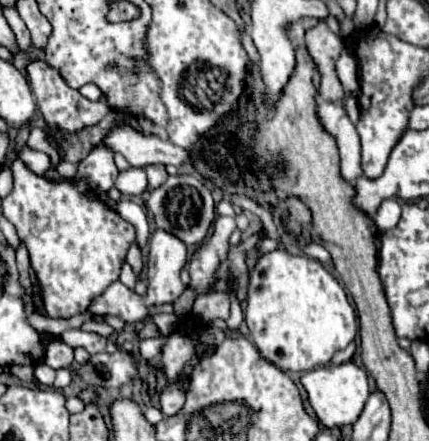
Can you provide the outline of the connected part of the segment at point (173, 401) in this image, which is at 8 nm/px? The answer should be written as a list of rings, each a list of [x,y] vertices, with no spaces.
[[[165,387],[159,395],[163,415],[177,415],[185,403],[185,395],[179,387]]]

